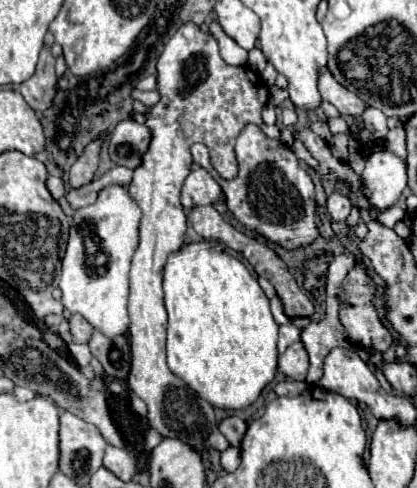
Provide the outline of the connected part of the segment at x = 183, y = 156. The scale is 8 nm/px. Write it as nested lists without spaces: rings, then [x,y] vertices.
[[[188,22],[166,44],[158,58],[158,92],[160,102],[146,116],[146,126],[152,130],[152,142],[142,164],[134,170],[128,186],[130,196],[142,210],[138,228],[138,248],[130,268],[130,390],[146,402],[146,420],[164,438],[184,440],[190,448],[204,454],[224,448],[226,438],[218,430],[214,408],[206,400],[198,400],[180,378],[166,366],[166,308],[162,292],[162,274],[172,252],[186,244],[186,214],[180,204],[180,190],[190,172],[190,146],[204,142],[210,150],[212,166],[224,180],[232,180],[238,172],[234,142],[246,124],[262,124],[262,108],[268,102],[270,90],[266,82],[248,66],[230,66],[218,52],[214,36],[202,32]]]

